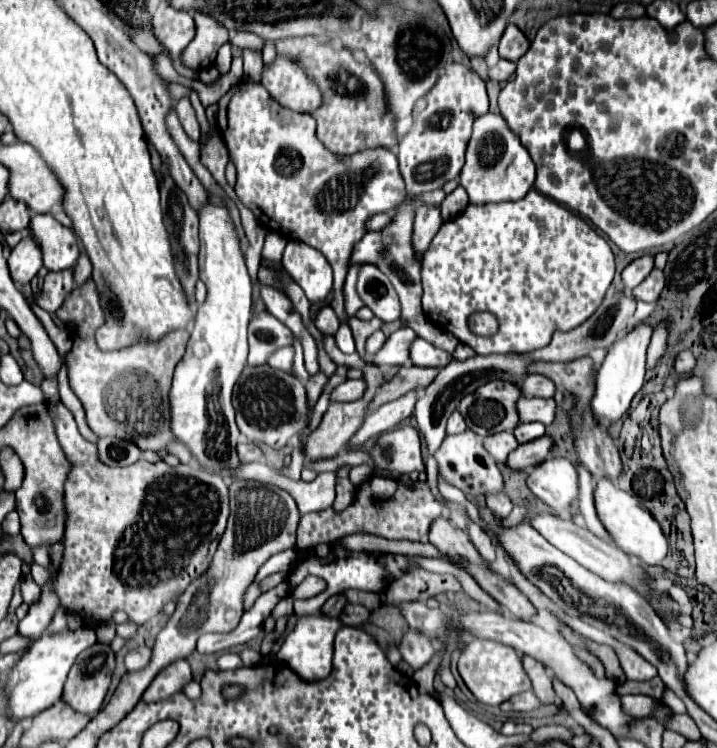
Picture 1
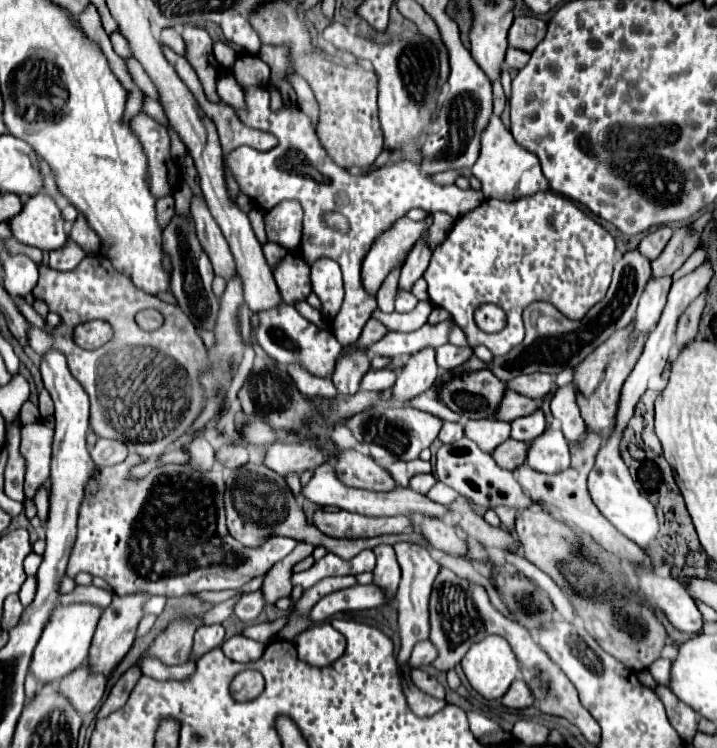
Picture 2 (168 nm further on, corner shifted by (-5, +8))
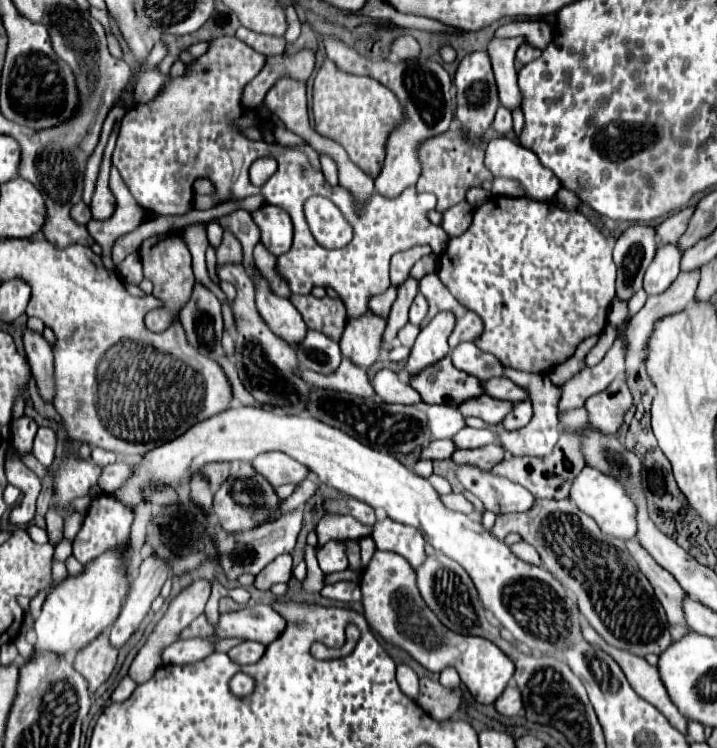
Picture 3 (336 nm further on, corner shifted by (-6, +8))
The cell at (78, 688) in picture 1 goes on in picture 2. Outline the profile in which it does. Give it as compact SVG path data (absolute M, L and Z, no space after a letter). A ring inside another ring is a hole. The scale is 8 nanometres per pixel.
M114 596L112 604L102 612L102 618L98 622L96 634L92 638L90 646L90 656L88 656L88 668L94 674L102 674L104 678L110 676L110 672L120 664L120 660L126 656L130 650L134 636L136 636L136 626L142 620L142 606L146 602L146 596Z

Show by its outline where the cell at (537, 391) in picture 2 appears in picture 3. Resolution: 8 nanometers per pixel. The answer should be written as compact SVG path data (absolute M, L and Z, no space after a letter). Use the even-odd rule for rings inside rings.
M491 378L491 380L485 380L481 386L485 394L497 400L509 400L509 402L527 400L527 392L517 384L513 384L509 378Z

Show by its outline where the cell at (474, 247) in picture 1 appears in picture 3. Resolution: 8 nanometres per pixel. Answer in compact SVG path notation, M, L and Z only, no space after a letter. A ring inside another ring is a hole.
M491 196L481 208L475 210L473 222L469 226L469 230L457 238L449 240L449 248L439 256L439 278L441 282L453 292L453 296L467 306L469 310L477 312L485 324L483 334L479 336L479 340L475 342L483 352L491 352L495 354L503 366L507 368L515 368L515 370L523 370L523 372L535 372L535 374L547 374L551 372L555 366L563 364L565 360L569 360L577 346L595 334L601 334L605 324L607 324L607 308L615 296L615 276L617 276L617 268L611 256L611 246L607 242L607 238L579 212L579 210L561 210L555 202L537 202L531 198L507 198L507 196Z

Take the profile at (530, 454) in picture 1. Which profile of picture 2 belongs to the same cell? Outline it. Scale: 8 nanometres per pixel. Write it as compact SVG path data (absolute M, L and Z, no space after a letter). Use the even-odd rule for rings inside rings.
M508 438L504 444L500 444L500 448L496 448L496 452L492 456L494 456L496 464L500 464L502 468L514 470L514 468L520 468L526 462L528 444L518 442L514 438Z

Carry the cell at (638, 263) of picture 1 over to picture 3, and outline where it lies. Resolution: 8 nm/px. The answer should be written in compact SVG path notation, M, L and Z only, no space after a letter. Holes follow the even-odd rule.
M695 204L679 210L677 214L671 214L665 222L661 222L657 226L657 238L659 238L659 242L677 242L685 234L689 218L693 216L693 212L695 212Z

